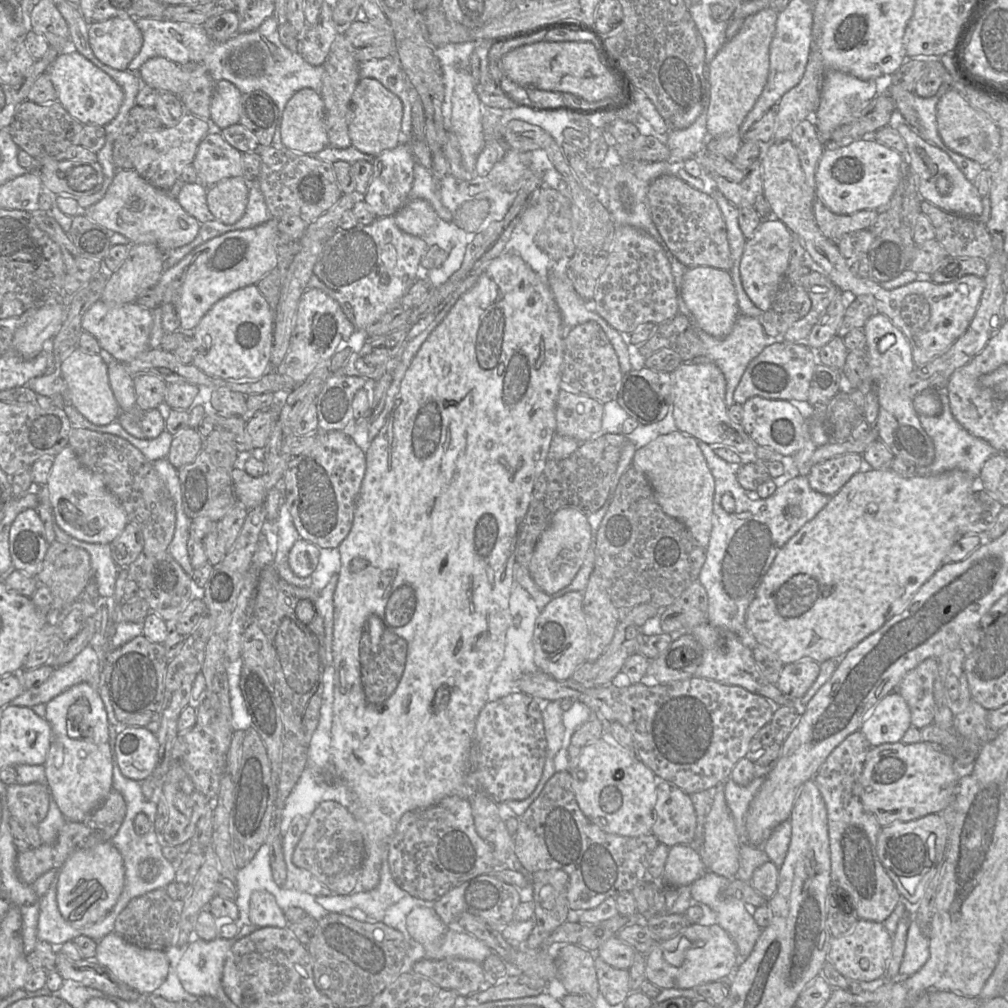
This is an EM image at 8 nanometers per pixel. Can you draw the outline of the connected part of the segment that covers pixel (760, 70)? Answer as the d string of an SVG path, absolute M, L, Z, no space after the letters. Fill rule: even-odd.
M773 8L763 9L756 14L748 16L738 33L722 46L709 69L709 108L707 112L706 127L711 137L727 132L739 132L740 126L747 114L755 105L761 95L769 74L770 44L775 34L778 13Z

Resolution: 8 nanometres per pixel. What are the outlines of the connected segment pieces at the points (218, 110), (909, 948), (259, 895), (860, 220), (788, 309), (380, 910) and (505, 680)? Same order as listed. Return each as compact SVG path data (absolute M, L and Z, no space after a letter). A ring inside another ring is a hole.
M228 80L217 81L210 105L210 120L226 128L240 121L240 101L242 93Z
M911 919L907 930L905 950L899 967L899 976L908 977L920 970L930 955L929 938L924 936L918 922Z
M263 890L252 892L249 903L249 920L257 927L285 928L288 921L275 897Z
M815 199L813 212L820 231L830 240L838 241L844 235L868 229L878 218L877 210L861 210L854 214L838 215Z
M793 235L789 265L771 307L755 317L769 336L783 335L792 323L804 317L811 308L811 300L803 287L803 278L810 272L805 265L805 252L798 237Z
M384 860L380 869L380 880L375 888L354 891L347 895L316 896L315 901L328 912L342 913L346 909L356 908L381 922L386 910L407 894L395 883L388 860Z
M513 582L509 599L511 614L510 624L506 631L506 642L503 659L488 686L488 701L494 701L513 692L521 692L518 689L518 680L525 674L542 671L534 662L533 633L535 622L540 614L531 595L517 582Z

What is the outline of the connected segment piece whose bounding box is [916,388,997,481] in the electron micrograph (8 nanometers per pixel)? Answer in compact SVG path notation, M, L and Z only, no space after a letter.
M938 388L941 400L941 412L937 416L919 415L921 426L932 439L935 447L934 461L925 467L916 467L916 476L934 476L946 471L958 469L977 479L987 459L997 451L985 440L973 436L954 418L946 388Z

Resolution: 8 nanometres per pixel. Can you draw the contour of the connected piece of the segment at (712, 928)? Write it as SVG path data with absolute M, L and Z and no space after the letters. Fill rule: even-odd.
M690 924L678 934L658 942L646 955L646 980L661 989L691 989L731 977L738 967L738 948L718 924Z

